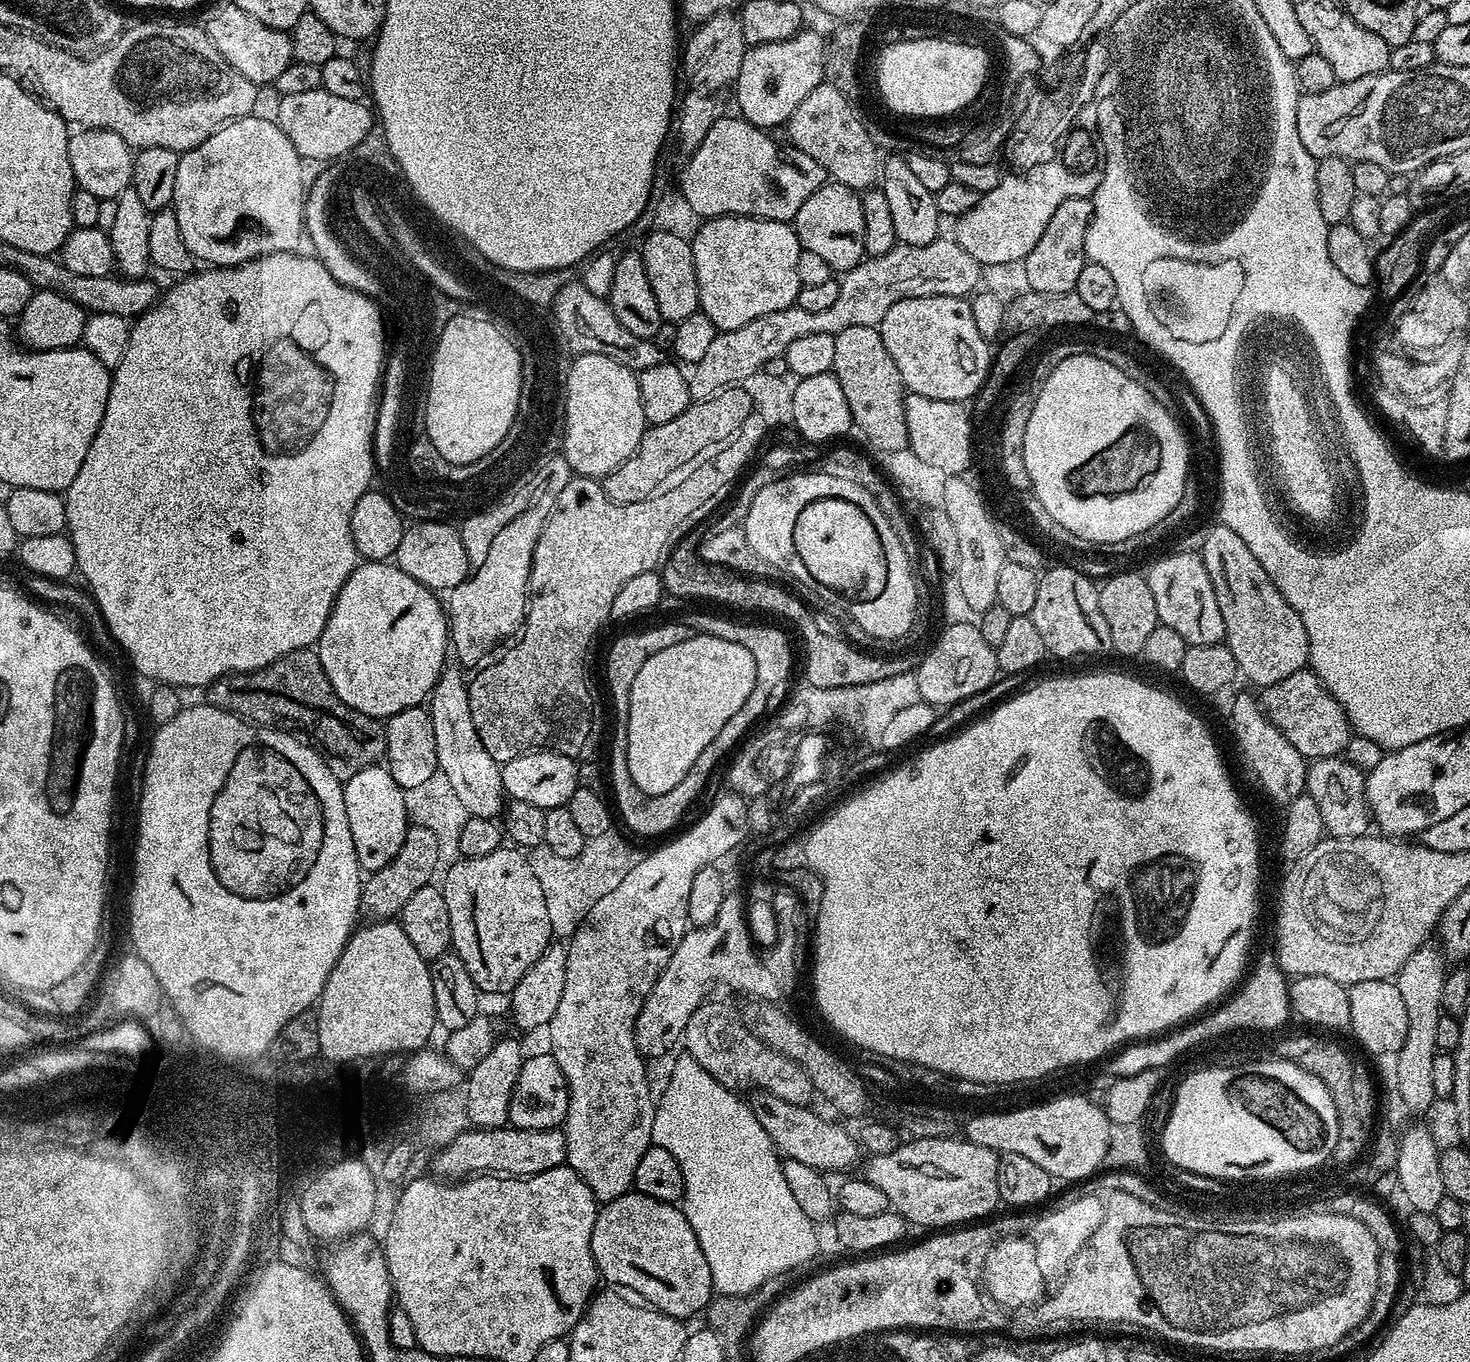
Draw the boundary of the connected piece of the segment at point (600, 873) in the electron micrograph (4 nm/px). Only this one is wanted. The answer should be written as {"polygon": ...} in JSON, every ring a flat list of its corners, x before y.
{"polygon":[[612,828,595,838,586,838,582,852,573,860,558,858,554,850,545,844,529,849,527,857,534,876,541,883,552,935,558,940,571,939,598,899,614,890,614,886,621,881,624,866,633,863,636,858,625,840]]}

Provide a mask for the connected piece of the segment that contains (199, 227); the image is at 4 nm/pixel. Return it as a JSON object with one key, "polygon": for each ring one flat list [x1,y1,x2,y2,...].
{"polygon":[[247,115,241,120,232,120,224,124,206,142,194,146,189,152,181,155,178,162,178,174,174,177,174,198,171,209,178,218,178,230,182,230,182,242,186,242,188,253,197,261,205,260,203,263,218,268,232,268,236,264,245,264,247,260,257,260,259,256,271,256,273,252,295,253,301,247,300,237,305,235,304,225,304,203,306,195,306,180,304,182,304,168,302,158,294,150,290,138,277,126,274,121,263,121,254,115]]}

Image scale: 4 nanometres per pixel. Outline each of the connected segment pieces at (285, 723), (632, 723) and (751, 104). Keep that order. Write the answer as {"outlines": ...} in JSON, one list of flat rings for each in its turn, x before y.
{"outlines":[[[312,648,278,658,270,666,253,672,220,677,206,689,207,703,232,712,257,726,275,728,308,744,330,766,330,774,341,782,354,778,358,770,377,767,386,756,384,724,342,702,322,670,322,662]],[[694,634,689,640,666,646,642,665,634,678,628,699,628,765,630,778,648,796,660,795,674,789,694,765,695,758,709,746,719,730,741,709,755,686,754,658,746,646]],[[801,30,785,40,751,45,742,59,742,68,734,83,739,115,755,128,773,130,779,124,780,127,787,125,794,110,798,110,798,102,802,102,814,86,825,83,824,43,823,35]]]}

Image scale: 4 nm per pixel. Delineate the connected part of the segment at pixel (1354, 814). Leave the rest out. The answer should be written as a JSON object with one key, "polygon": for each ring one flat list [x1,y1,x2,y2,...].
{"polygon":[[1343,755,1313,760,1309,763,1306,794,1314,798,1314,802,1318,802,1324,830,1329,837,1337,840,1353,840,1359,836,1369,835,1370,813,1368,799,1364,793,1365,779,1365,773]]}

